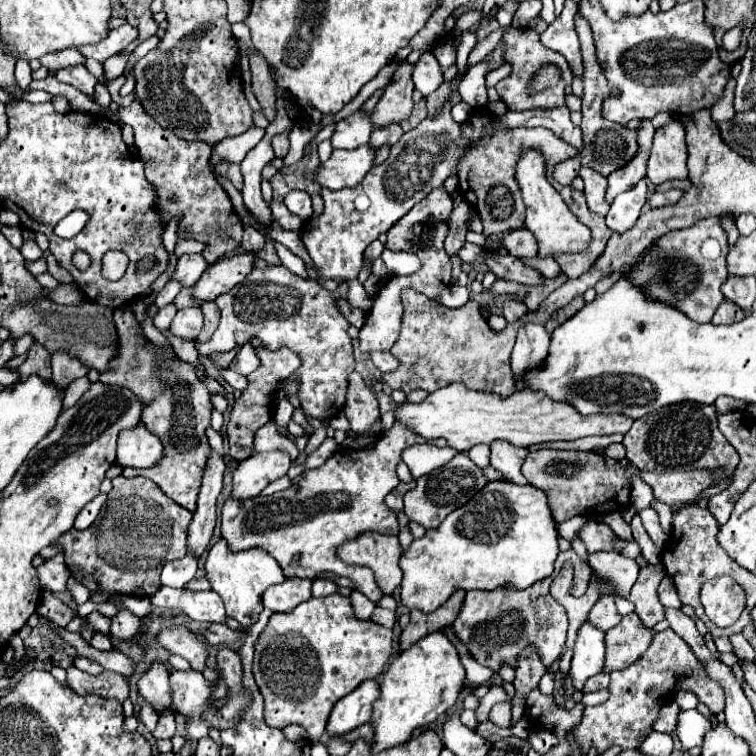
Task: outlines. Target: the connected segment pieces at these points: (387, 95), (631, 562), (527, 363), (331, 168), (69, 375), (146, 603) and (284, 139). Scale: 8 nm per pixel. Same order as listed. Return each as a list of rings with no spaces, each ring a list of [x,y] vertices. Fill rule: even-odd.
[[[405,59],[397,61],[395,73],[391,75],[389,83],[383,89],[383,95],[379,97],[379,101],[371,113],[371,121],[375,127],[401,123],[403,119],[409,117],[411,107],[413,107],[411,71],[413,71],[413,65],[409,65]]]
[[[593,553],[589,555],[589,563],[603,577],[615,597],[629,597],[631,585],[637,581],[639,569],[635,559],[621,557],[615,553]]]
[[[523,323],[517,333],[517,343],[511,355],[511,367],[515,377],[521,381],[521,375],[533,367],[539,367],[547,355],[549,347],[549,333],[543,325],[537,323]]]
[[[361,145],[357,149],[335,149],[329,161],[321,163],[317,169],[317,181],[329,189],[343,189],[359,185],[375,165],[375,149],[371,145]]]
[[[61,349],[51,355],[51,365],[53,365],[53,381],[63,387],[69,385],[73,379],[89,373],[89,367],[81,365],[77,359],[71,359],[69,353],[65,353]]]
[[[123,595],[119,607],[129,609],[137,617],[147,617],[151,613],[151,599],[149,597],[129,597],[129,595]]]
[[[289,129],[283,135],[275,135],[271,139],[271,147],[275,151],[275,157],[283,159],[287,155],[287,151],[289,151]]]

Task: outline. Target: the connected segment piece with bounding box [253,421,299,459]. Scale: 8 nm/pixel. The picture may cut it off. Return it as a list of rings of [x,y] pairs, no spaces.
[[[269,421],[269,425],[263,425],[263,427],[257,431],[253,447],[255,447],[255,451],[285,449],[285,451],[291,455],[291,459],[297,459],[297,455],[299,455],[297,445],[295,445],[291,439],[279,435],[279,433],[277,433],[277,427],[275,427],[273,421]]]

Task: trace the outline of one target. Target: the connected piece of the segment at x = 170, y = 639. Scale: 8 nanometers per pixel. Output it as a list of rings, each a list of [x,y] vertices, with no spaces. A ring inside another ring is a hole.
[[[173,625],[173,627],[161,629],[155,635],[155,641],[163,649],[167,649],[169,653],[175,653],[175,655],[189,659],[189,663],[195,671],[203,671],[205,659],[207,659],[205,647],[197,639],[197,635],[193,635],[193,631],[187,629],[185,625]]]

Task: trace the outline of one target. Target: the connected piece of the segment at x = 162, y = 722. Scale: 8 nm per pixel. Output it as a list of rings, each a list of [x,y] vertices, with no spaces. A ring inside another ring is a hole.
[[[165,709],[165,713],[159,713],[159,731],[153,731],[155,739],[171,739],[175,735],[175,711]]]

